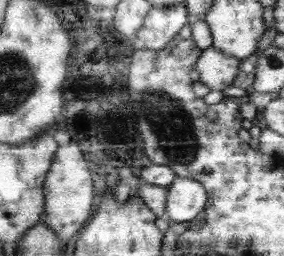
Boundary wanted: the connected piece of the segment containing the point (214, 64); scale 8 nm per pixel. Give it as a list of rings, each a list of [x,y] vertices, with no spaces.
[[[211,46],[203,51],[197,61],[199,80],[211,87],[211,91],[219,90],[224,94],[225,88],[235,81],[240,71],[240,65],[240,58]]]

